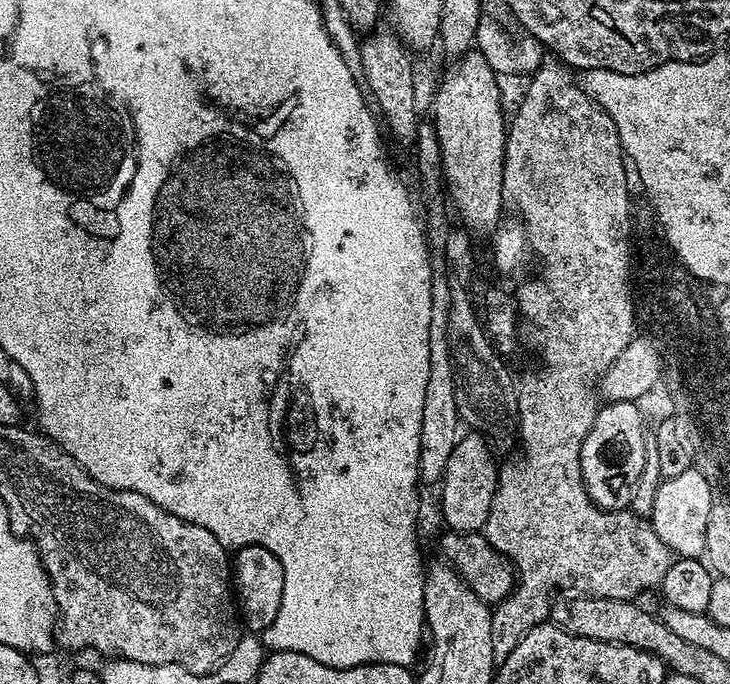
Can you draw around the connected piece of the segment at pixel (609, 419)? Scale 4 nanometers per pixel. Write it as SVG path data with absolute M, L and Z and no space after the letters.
M614 400L605 403L596 413L594 426L590 426L590 434L586 434L586 442L582 442L580 461L584 485L592 501L606 512L619 512L631 505L634 482L638 482L638 474L642 474L642 466L646 458L644 419L646 419L645 413L640 412L638 406L634 406L630 401Z

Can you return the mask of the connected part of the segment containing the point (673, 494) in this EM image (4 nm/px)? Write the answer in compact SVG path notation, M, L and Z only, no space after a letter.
M692 468L682 474L661 479L658 494L654 494L654 510L650 514L652 528L666 542L666 546L677 557L700 558L704 555L706 546L706 522L710 522L710 506L712 505L712 490L706 478Z

